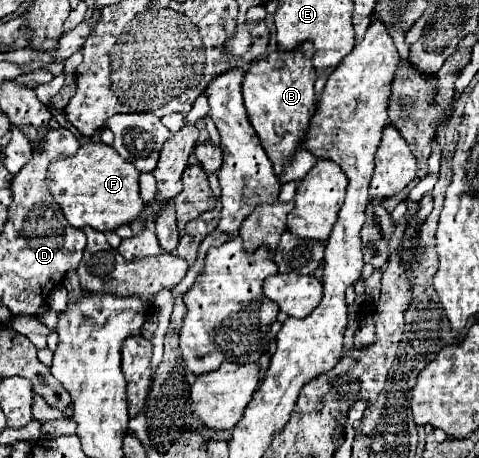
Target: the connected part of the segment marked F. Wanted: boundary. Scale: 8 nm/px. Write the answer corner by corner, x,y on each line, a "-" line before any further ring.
86,143
78,147
76,155
58,157
48,167
48,185
60,205
66,221
78,229
94,227
98,231
114,231
124,223
132,223
144,209
144,201
138,193
140,171
122,159
112,145

